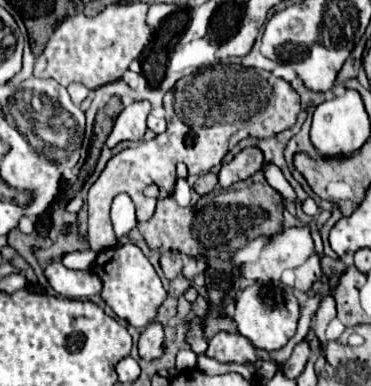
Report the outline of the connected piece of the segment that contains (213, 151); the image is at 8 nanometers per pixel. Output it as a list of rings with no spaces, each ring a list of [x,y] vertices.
[[[215,64],[177,80],[173,108],[175,116],[169,120],[169,126],[163,134],[115,154],[107,162],[97,182],[89,188],[87,206],[91,250],[103,252],[117,244],[109,218],[109,208],[117,194],[129,194],[137,210],[137,220],[145,222],[153,216],[157,198],[145,198],[143,190],[155,184],[159,188],[159,198],[171,196],[177,180],[177,162],[185,162],[189,174],[205,174],[213,166],[221,164],[223,156],[243,138],[269,138],[285,128],[291,128],[301,110],[299,94],[289,82],[275,78],[271,72],[243,68],[237,64]]]

